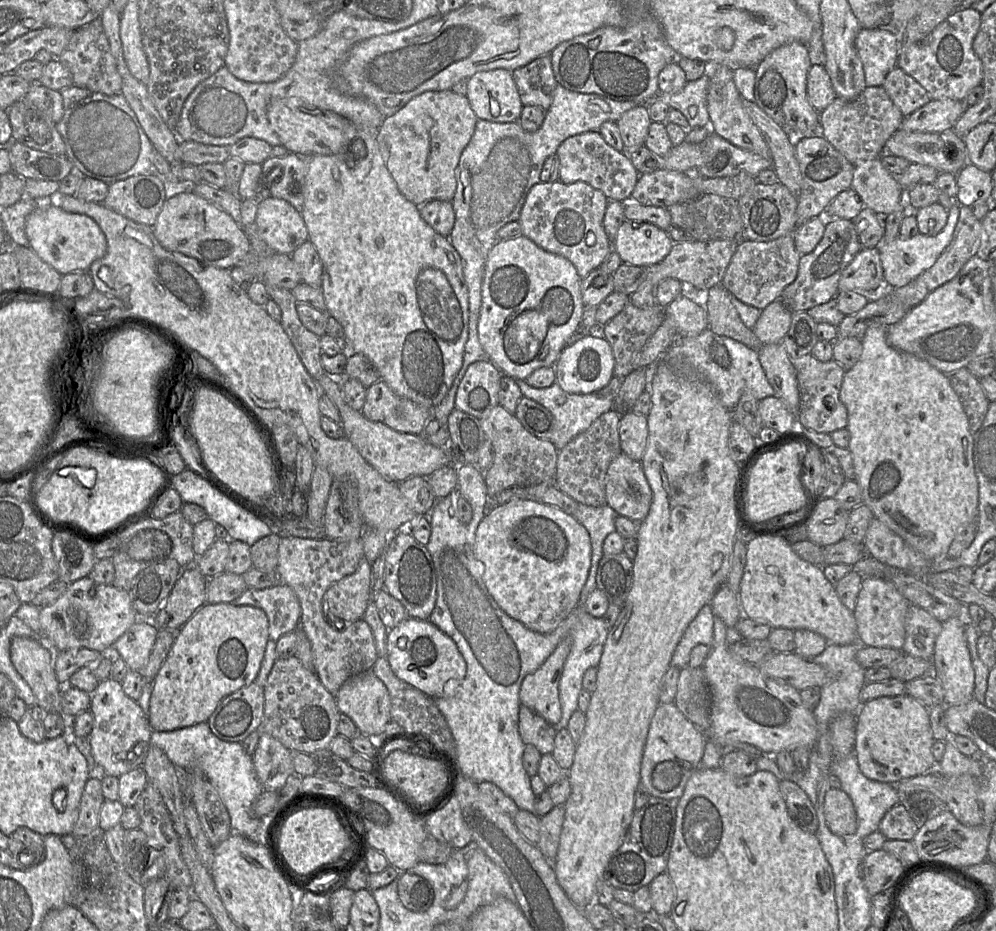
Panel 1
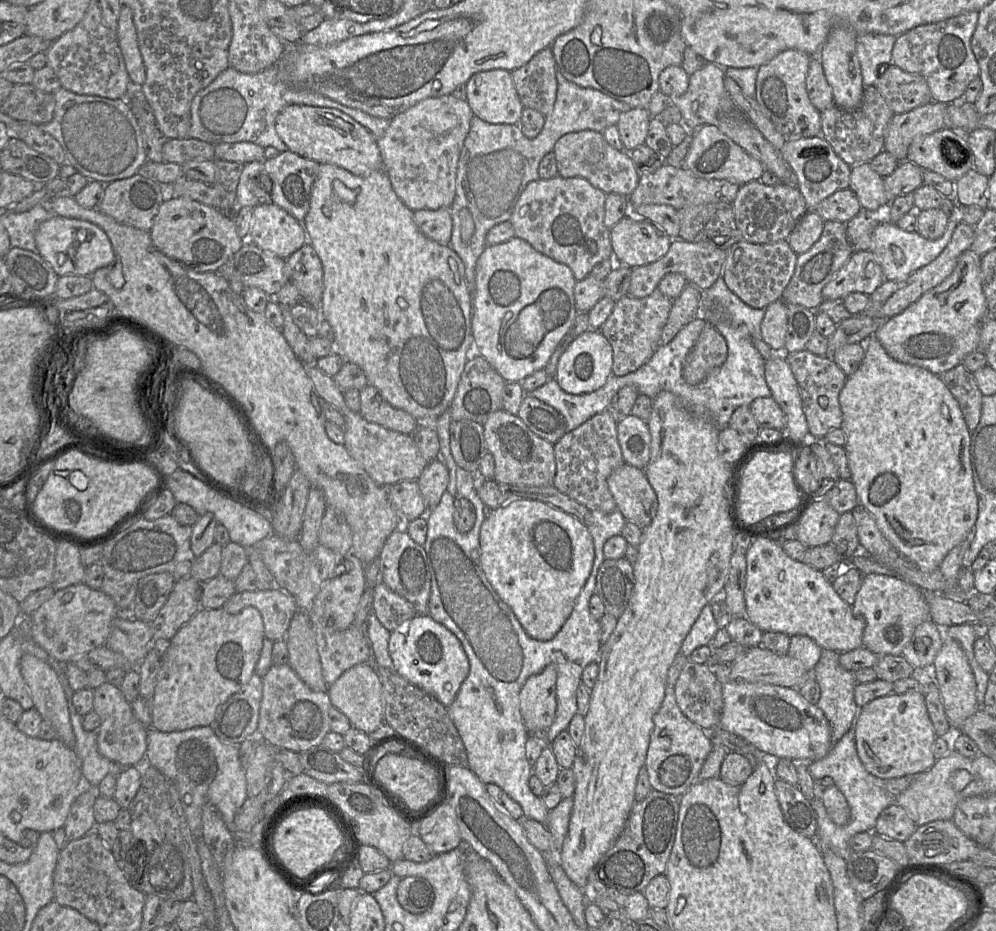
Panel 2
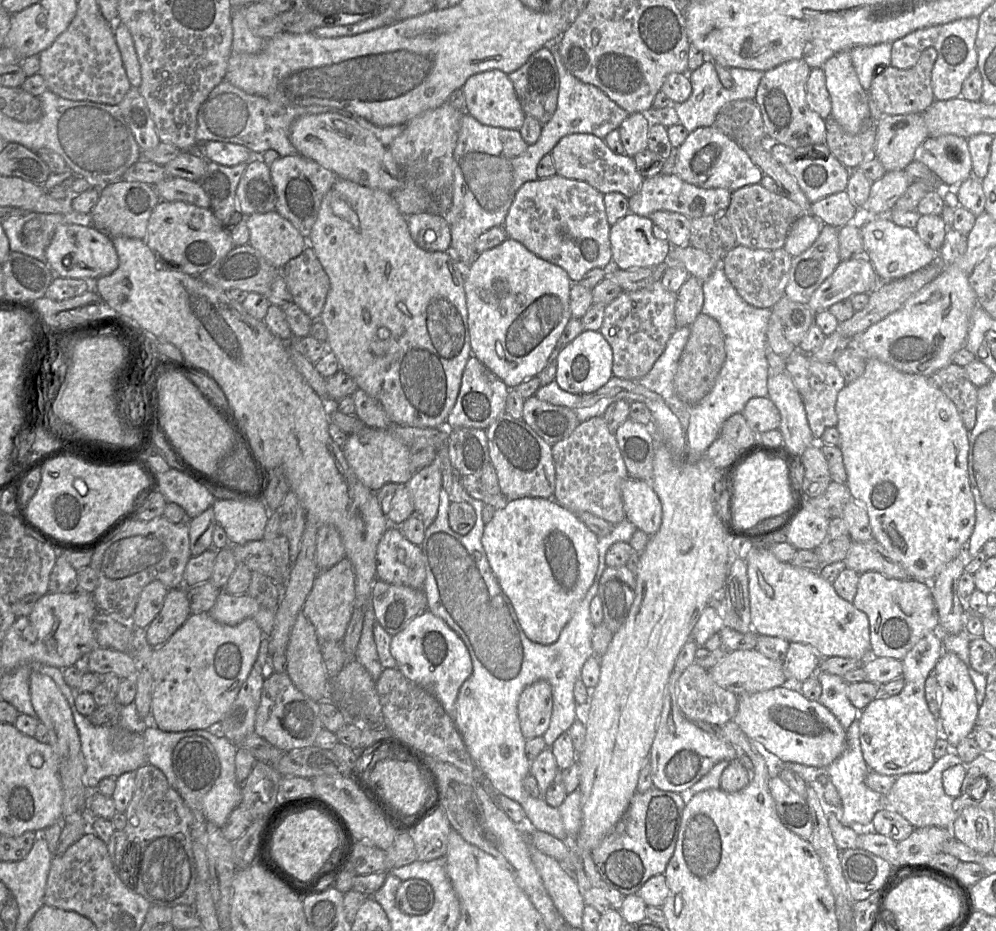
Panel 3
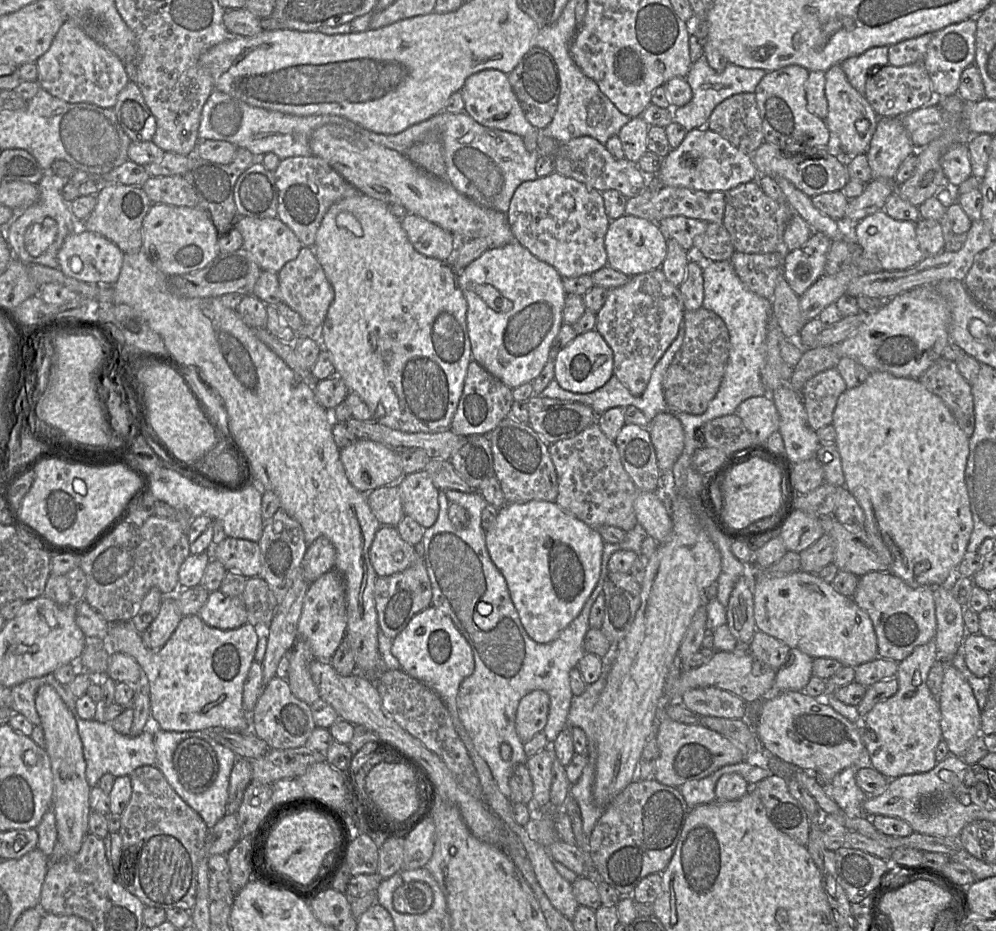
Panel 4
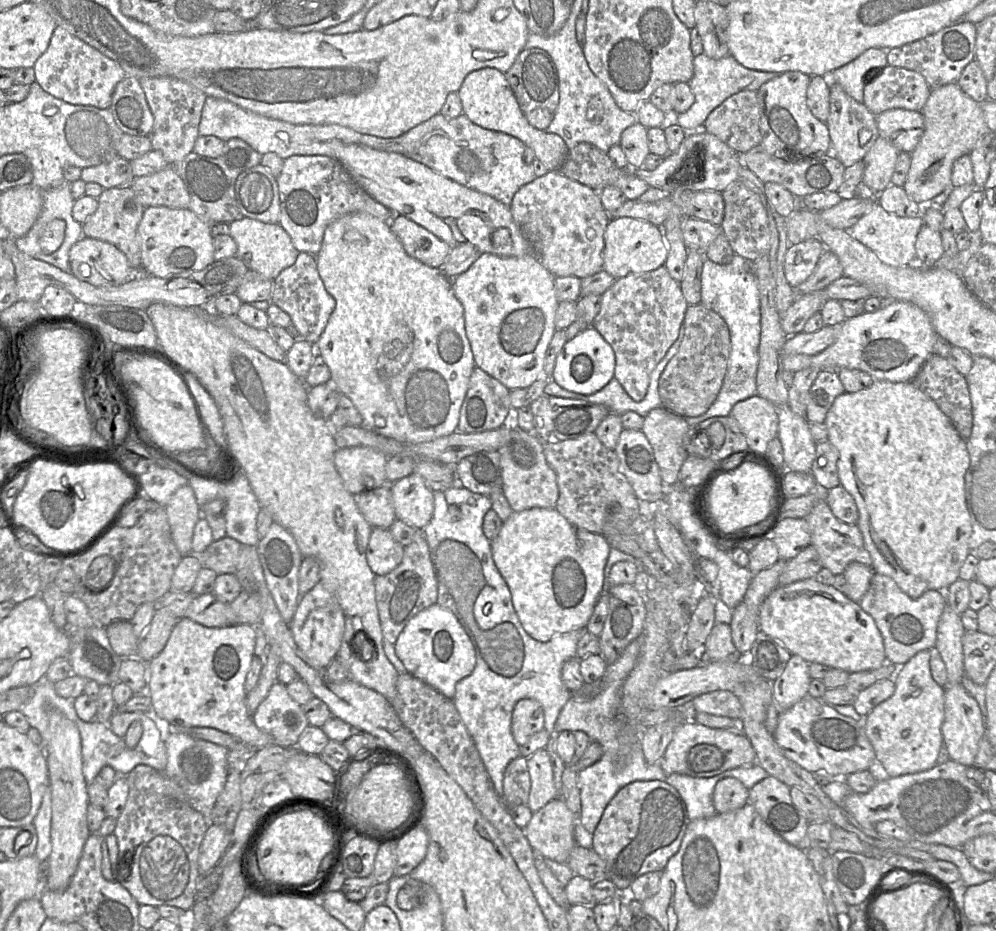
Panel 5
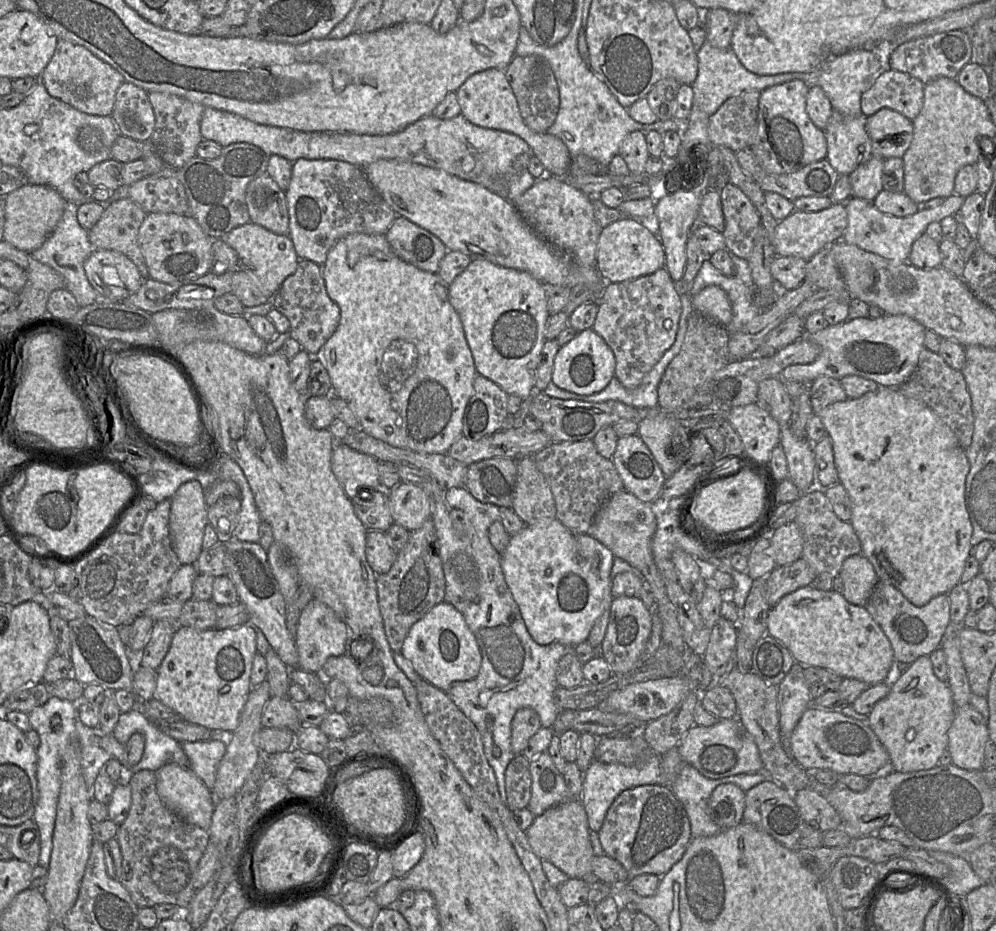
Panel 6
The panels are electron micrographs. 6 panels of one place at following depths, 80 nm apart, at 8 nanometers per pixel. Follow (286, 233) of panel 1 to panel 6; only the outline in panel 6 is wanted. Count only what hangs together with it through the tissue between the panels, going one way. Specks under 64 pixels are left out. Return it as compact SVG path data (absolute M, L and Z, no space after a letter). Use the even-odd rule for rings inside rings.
M251 221L233 228L219 239L223 239L237 252L239 268L255 276L260 289L268 298L273 298L283 281L295 272L300 259L288 234L275 234Z

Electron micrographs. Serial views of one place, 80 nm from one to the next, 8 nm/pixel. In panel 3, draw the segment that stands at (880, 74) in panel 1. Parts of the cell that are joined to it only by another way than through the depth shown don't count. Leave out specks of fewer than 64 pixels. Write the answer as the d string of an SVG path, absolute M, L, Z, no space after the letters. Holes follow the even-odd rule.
M892 43L857 46L850 50L852 64L864 90L868 91L873 78L891 65Z

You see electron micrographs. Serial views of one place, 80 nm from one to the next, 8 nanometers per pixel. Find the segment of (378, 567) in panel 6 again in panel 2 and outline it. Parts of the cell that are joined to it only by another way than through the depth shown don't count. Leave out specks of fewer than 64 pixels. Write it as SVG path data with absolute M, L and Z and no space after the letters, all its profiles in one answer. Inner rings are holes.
M395 530L387 538L379 558L382 581L388 588L410 601L417 615L429 614L431 572L424 547L417 544L407 532Z

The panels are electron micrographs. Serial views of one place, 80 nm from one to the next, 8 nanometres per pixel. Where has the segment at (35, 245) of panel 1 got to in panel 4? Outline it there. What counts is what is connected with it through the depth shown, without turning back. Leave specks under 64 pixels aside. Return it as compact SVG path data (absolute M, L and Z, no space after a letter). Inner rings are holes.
M82 228L69 234L58 252L59 269L68 277L91 284L112 285L121 270L124 253L107 238Z

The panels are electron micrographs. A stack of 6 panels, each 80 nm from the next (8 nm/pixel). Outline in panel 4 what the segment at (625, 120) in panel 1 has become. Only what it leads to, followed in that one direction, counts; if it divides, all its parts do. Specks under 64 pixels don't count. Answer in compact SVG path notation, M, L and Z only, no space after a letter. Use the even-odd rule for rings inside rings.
M632 117L619 131L625 158L636 163L647 150L649 125L642 117Z

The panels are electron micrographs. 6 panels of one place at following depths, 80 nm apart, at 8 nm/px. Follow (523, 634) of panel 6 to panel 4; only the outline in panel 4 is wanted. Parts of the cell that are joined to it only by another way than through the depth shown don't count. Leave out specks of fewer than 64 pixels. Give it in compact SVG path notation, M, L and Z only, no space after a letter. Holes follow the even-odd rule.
M439 490L439 514L433 526L425 529L422 543L424 547L424 561L432 586L432 606L448 615L457 629L469 643L474 657L474 672L463 680L457 696L459 718L473 744L489 766L492 776L500 792L510 798L510 777L514 768L519 764L526 764L528 757L524 752L524 743L517 734L515 720L518 704L528 693L534 690L543 690L550 697L548 720L544 734L549 744L552 744L559 733L567 727L573 693L570 686L570 671L578 667L579 661L586 654L583 641L589 630L589 614L591 607L600 595L604 579L599 579L591 595L585 602L579 615L559 635L549 643L537 643L526 633L515 609L505 578L491 561L486 548L485 531L481 527L481 515L488 502L479 491L464 493L457 490ZM450 503L462 506L469 515L469 524L465 529L456 528L450 521L448 509ZM506 743L511 746L510 759L501 757L500 746Z

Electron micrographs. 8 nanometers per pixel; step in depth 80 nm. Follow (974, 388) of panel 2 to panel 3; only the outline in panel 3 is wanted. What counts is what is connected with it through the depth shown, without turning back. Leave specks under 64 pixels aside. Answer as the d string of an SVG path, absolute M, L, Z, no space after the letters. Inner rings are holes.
M951 363L929 377L955 403L965 427L971 432L977 422L978 388L965 368Z

